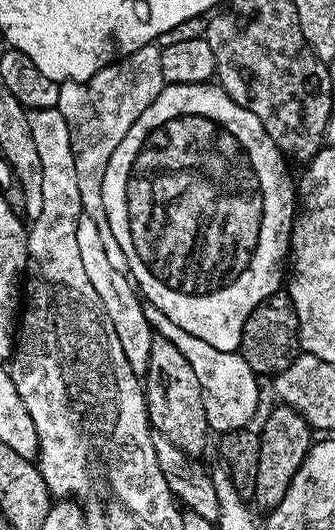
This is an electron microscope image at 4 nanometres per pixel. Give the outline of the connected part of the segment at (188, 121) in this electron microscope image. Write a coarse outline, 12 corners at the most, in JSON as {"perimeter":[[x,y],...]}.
{"perimeter":[[164,85],[103,181],[138,293],[240,349],[297,190],[261,120]]}

